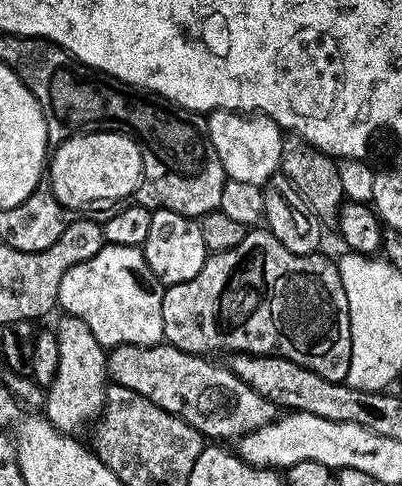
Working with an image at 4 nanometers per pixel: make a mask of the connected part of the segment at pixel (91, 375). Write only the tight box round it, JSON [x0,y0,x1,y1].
[43,315,109,435]

